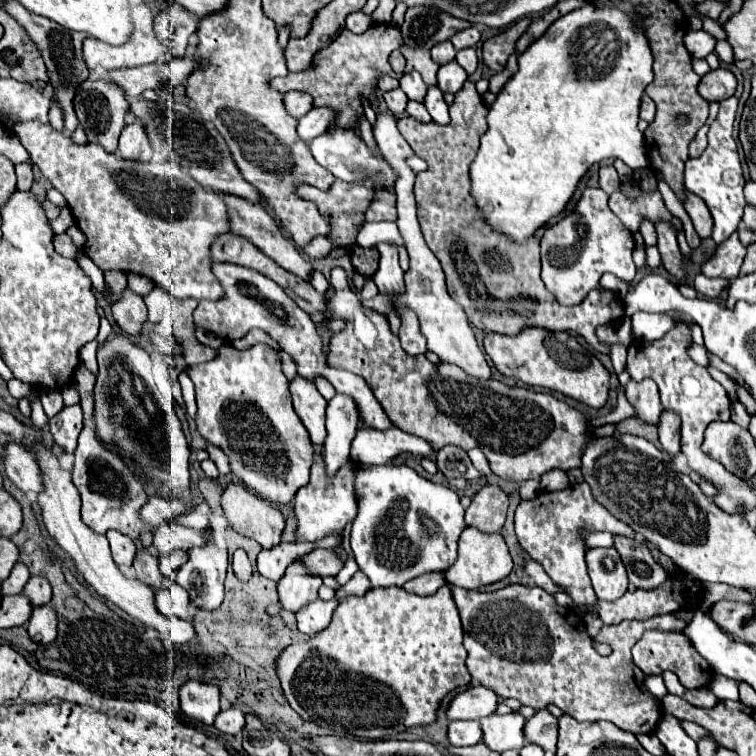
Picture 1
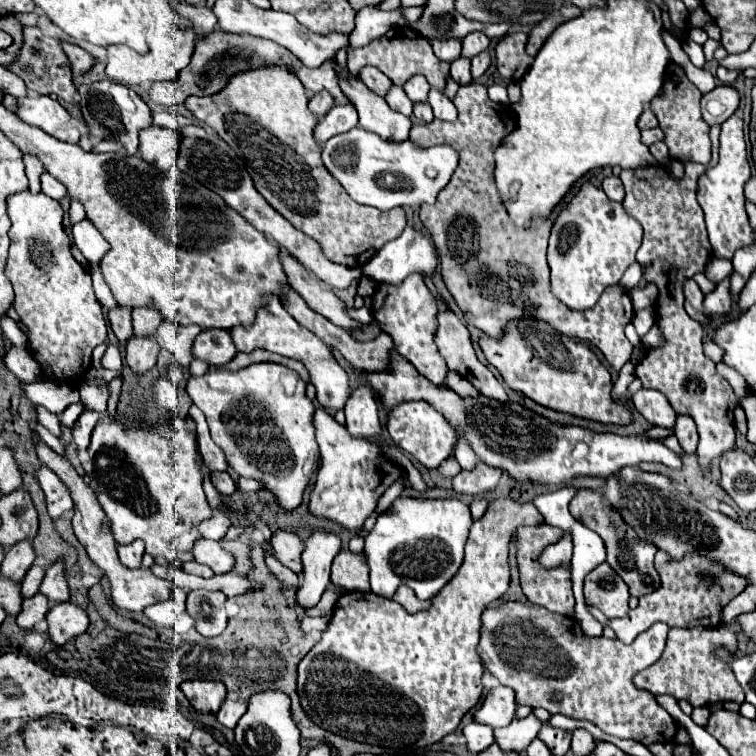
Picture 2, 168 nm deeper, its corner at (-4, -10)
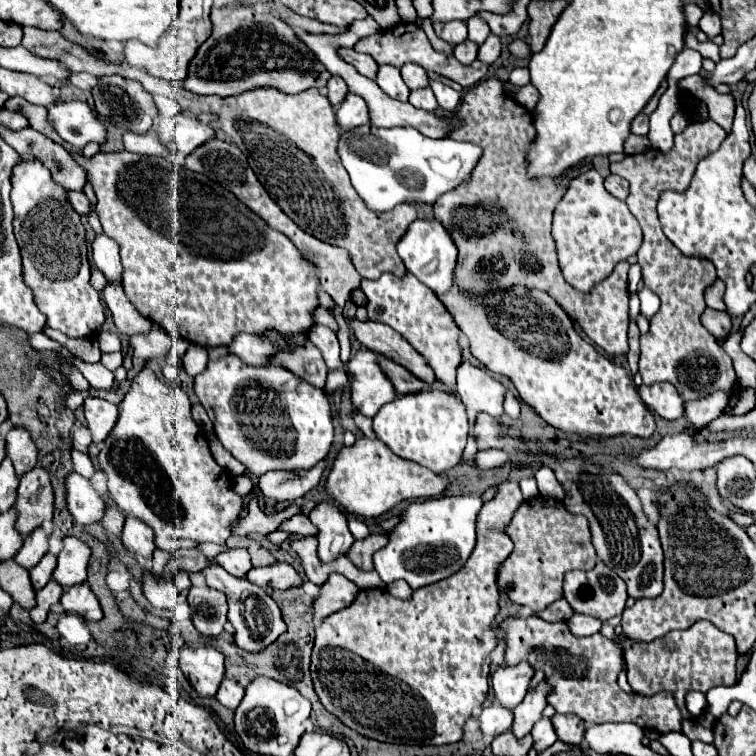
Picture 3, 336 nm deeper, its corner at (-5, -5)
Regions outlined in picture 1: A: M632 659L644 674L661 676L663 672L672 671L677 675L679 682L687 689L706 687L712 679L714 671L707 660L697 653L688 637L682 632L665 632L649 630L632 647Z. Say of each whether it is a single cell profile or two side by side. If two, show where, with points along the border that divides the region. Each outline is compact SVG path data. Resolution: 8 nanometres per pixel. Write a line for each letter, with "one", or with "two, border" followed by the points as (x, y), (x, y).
A: one

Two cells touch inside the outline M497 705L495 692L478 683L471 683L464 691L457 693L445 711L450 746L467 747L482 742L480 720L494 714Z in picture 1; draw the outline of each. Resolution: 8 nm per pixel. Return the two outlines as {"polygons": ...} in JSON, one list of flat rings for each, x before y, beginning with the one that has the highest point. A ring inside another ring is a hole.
{"polygons":[[[471,683,464,691,457,693,445,711,447,722,457,720,481,720,494,714,498,696,491,689,478,683]],[[480,720,450,721,447,731,447,740,450,746,467,747,482,742,483,732]]]}

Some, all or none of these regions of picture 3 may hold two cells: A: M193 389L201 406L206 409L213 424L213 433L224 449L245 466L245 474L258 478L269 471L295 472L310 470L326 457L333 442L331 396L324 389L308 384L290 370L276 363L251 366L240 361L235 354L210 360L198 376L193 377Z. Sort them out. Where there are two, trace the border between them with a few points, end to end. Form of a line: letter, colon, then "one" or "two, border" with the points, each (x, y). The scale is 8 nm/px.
A: one

